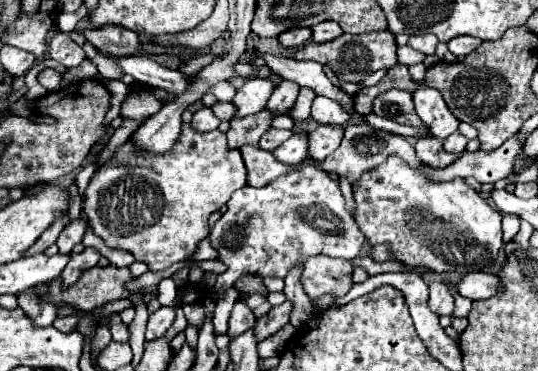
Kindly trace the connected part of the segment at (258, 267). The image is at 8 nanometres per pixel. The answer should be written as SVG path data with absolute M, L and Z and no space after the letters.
M300 166L262 188L244 186L234 192L226 214L214 224L208 238L218 250L220 260L228 266L228 270L216 278L214 298L204 302L210 312L214 312L218 296L232 288L244 274L286 278L292 268L304 266L310 256L318 254L352 260L370 252L376 262L390 258L386 248L370 248L370 244L366 244L352 214L346 210L346 200L338 182L316 166Z

